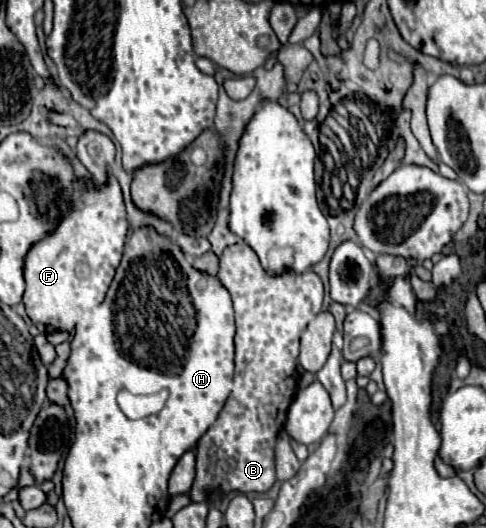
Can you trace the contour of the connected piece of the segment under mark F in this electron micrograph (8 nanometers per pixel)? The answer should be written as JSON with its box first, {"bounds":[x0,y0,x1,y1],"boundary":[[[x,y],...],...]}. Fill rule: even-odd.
{"bounds":[23,175,127,335],"boundary":[[[109,175],[109,183],[99,189],[95,189],[93,183],[87,183],[87,191],[79,195],[79,201],[83,203],[83,209],[73,207],[55,233],[33,245],[25,257],[27,289],[23,303],[33,325],[43,335],[73,331],[85,309],[103,303],[107,287],[123,257],[127,219],[117,179]]]}

